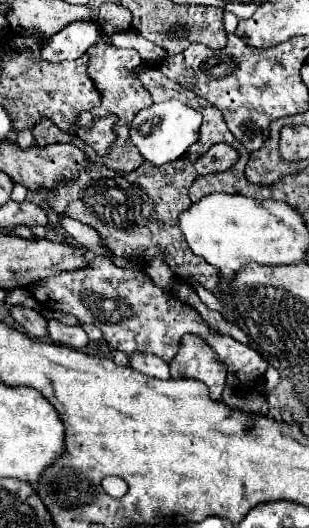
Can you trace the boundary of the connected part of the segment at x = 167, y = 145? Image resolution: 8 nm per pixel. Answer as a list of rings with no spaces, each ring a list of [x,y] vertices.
[[[167,100],[163,104],[153,104],[145,110],[141,110],[133,124],[131,124],[131,142],[137,146],[141,156],[151,164],[167,164],[177,158],[181,158],[191,144],[199,140],[199,126],[201,126],[201,114],[195,112],[191,106],[179,102],[179,100]]]

